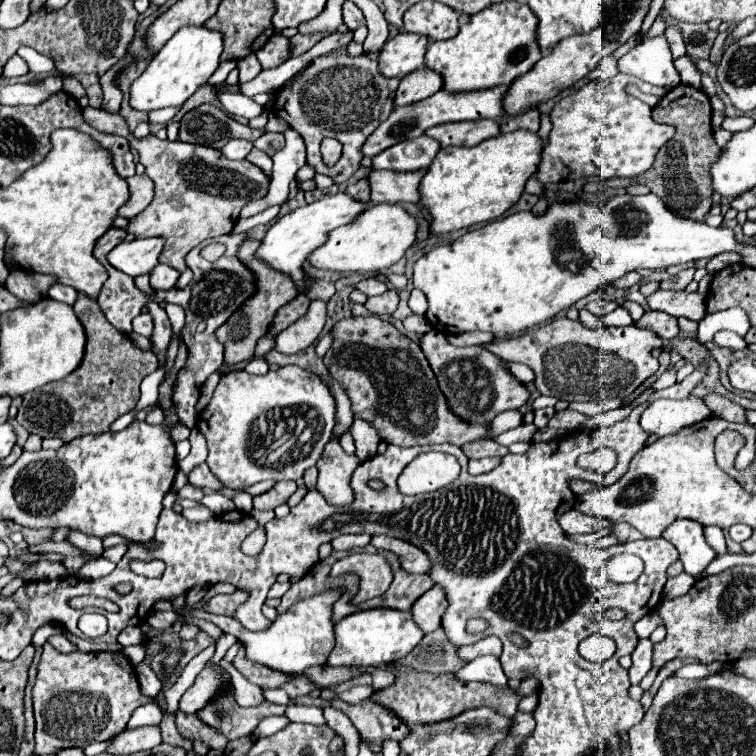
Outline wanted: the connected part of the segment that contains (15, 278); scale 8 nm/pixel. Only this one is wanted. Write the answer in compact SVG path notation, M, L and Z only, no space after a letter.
M13 268L5 280L5 288L13 296L17 296L19 300L25 300L25 302L37 302L37 300L41 300L41 296L47 296L47 290L51 284L55 284L55 280L51 280L51 276L23 272L17 268Z

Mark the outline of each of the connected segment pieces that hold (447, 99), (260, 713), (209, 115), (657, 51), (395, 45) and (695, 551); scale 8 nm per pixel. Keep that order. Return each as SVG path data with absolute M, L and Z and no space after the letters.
M489 88L487 92L473 92L467 96L447 96L447 92L439 92L423 102L415 102L411 106L403 106L403 108L395 108L391 112L391 116L379 124L379 128L367 138L367 142L363 144L363 156L373 158L379 152L403 142L403 140L411 140L421 136L427 128L437 126L437 124L445 124L445 122L461 122L461 120L479 120L479 118L499 118L501 116L501 96L505 94L507 88Z
M229 686L221 694L217 694L205 708L197 712L199 720L207 726L219 730L229 742L253 734L257 724L273 714L285 714L287 706L277 706L265 702L257 708L243 708L235 702L235 688Z
M203 104L181 118L179 126L179 140L191 144L203 144L221 150L229 140L257 140L263 130L251 130L249 126L239 124L237 120L229 118L219 106Z
M665 36L639 42L631 52L619 58L619 72L637 76L655 86L679 84L679 72L673 66L671 50Z
M399 32L393 40L387 40L383 50L379 52L379 72L385 78L403 78L417 68L423 68L425 52L425 36Z
M677 520L663 532L663 538L679 550L679 560L693 578L699 578L715 558L713 548L703 538L703 526L693 520Z

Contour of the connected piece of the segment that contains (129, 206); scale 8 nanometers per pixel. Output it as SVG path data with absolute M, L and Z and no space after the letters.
M131 176L127 178L127 184L129 184L129 200L119 208L119 216L123 218L133 218L137 216L139 212L143 212L151 200L153 200L153 182L149 176Z

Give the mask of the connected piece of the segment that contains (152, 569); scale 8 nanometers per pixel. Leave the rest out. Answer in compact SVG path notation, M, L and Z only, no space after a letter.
M131 560L130 568L135 573L148 577L154 578L159 577L165 570L165 564L161 560L152 560L150 562L144 562L141 560Z

